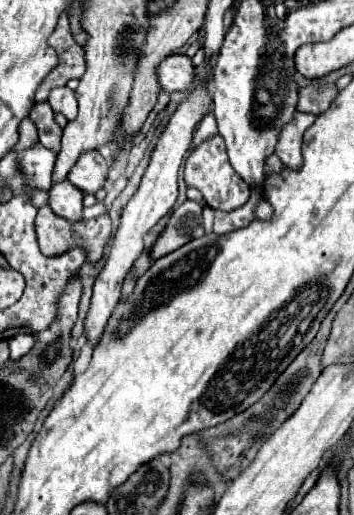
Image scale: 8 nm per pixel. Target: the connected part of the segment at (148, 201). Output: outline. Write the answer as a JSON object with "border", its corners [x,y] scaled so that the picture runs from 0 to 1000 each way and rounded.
{"border":[[[562,165],[511,204],[506,212],[483,223],[466,254],[455,258],[444,285],[427,301],[421,324],[398,348],[393,371],[376,379],[376,386],[353,398],[347,417],[342,417],[342,433],[336,445],[319,460],[319,480],[314,480],[314,495],[302,503],[302,515],[285,522],[285,530],[274,534],[268,557],[263,557],[263,577],[257,577],[257,592],[240,616],[240,654],[246,662],[268,674],[268,666],[280,666],[280,650],[291,650],[297,635],[302,635],[302,619],[314,616],[314,604],[325,600],[325,592],[336,588],[342,577],[342,553],[347,542],[359,538],[364,522],[376,518],[381,503],[393,503],[393,495],[404,491],[410,480],[410,456],[421,452],[421,445],[460,421],[472,417],[494,390],[500,390],[500,332],[511,320],[517,301],[528,297],[534,282],[540,282],[540,258],[545,247],[573,231],[573,223],[585,223],[596,216],[596,192],[590,181],[573,165]]]}

